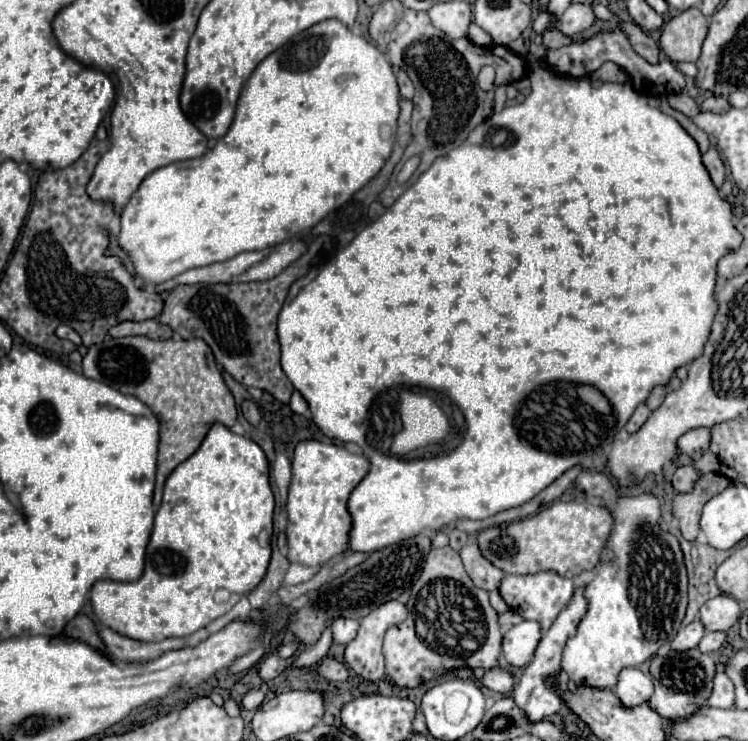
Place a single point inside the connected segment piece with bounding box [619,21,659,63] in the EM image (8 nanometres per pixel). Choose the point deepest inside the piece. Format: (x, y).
(642, 43)

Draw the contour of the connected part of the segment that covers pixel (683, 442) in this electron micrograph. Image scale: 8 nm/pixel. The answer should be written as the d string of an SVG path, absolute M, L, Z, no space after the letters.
M691 429L687 431L683 437L679 437L677 447L681 453L685 453L687 457L691 457L693 461L697 461L711 445L711 431L709 429Z

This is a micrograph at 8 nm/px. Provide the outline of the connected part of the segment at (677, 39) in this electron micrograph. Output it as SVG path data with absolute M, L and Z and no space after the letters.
M697 7L681 11L663 25L661 51L671 61L697 61L709 21Z

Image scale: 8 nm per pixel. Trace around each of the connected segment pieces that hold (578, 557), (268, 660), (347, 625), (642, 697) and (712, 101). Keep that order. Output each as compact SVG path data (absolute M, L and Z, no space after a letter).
M557 501L551 507L539 511L521 521L513 521L501 531L497 543L497 527L479 531L477 545L481 555L511 575L535 575L541 571L555 571L561 577L575 577L581 571L591 571L599 565L599 555L613 529L613 515L593 503Z
M271 653L271 655L267 655L267 657L259 663L259 677L261 677L263 681L273 681L273 679L279 677L287 667L291 667L295 659L297 659L295 655L289 657L289 659L281 659L281 657L277 657L277 655Z
M341 617L331 625L331 629L333 629L333 643L349 643L359 629L359 621Z
M623 669L619 673L619 683L615 685L613 693L619 697L619 701L625 707L637 707L641 703L647 703L653 695L653 681L639 669Z
M709 97L701 105L701 111L711 111L711 113L727 113L729 109L731 105L725 97Z

